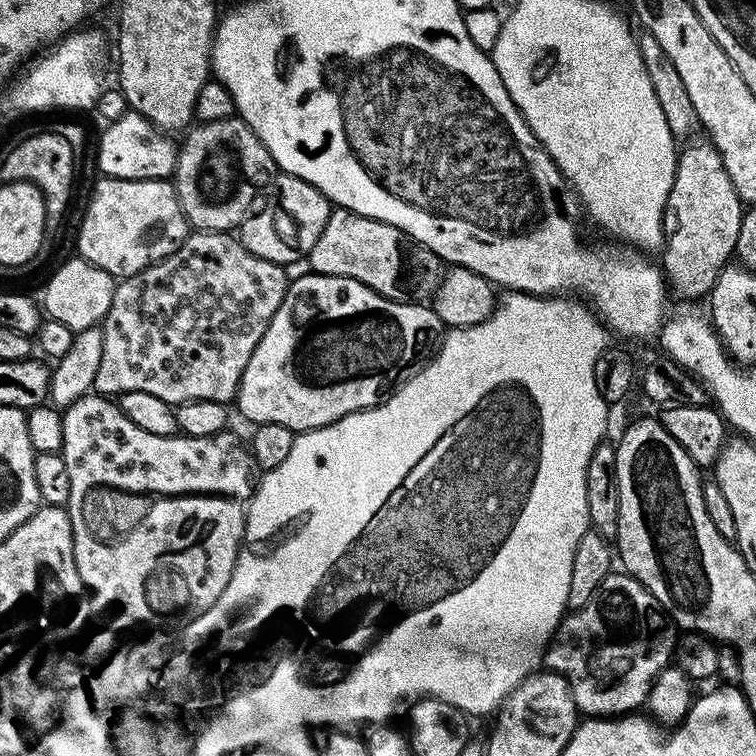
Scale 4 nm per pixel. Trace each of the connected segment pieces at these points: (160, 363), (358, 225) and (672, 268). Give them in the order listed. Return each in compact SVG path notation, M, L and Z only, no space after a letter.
M196 230L185 238L182 246L178 246L178 250L174 250L174 254L162 258L149 268L143 268L138 274L123 277L117 283L114 290L114 302L110 302L110 310L104 315L102 321L102 362L99 363L98 367L94 385L95 391L102 396L118 398L123 392L143 390L145 394L154 394L154 398L162 398L162 402L171 406L189 404L192 400L209 400L225 406L231 405L235 401L236 391L240 389L240 379L246 370L246 362L250 362L250 354L254 354L258 342L262 342L262 334L266 334L278 306L282 306L284 294L290 283L290 276L287 276L284 273L287 271L284 270L252 272L252 268L248 264L244 264L240 268L239 262L236 261L236 255L241 255L241 252L242 245L235 235L226 232Z
M339 206L333 207L331 214L329 214L322 234L318 234L318 242L314 242L314 246L308 252L306 264L312 267L309 269L317 276L354 278L386 298L405 302L431 301L442 275L440 257L434 255L426 246L422 246L417 240L413 240L402 230L398 230L386 222L366 218L362 214L351 212L348 208Z
M701 138L697 144L689 143L688 149L681 151L676 158L674 186L670 186L670 194L664 207L664 264L662 271L667 287L673 293L681 292L684 296L696 300L699 296L707 297L720 277L720 271L729 267L738 242L739 227L742 226L745 205L741 203L739 194L731 184L730 175L723 166L722 158L715 146L707 139Z

